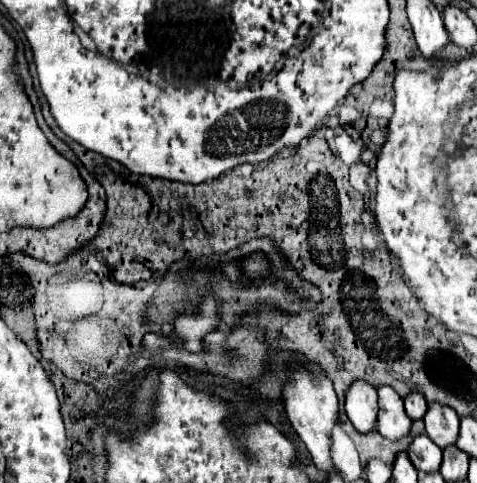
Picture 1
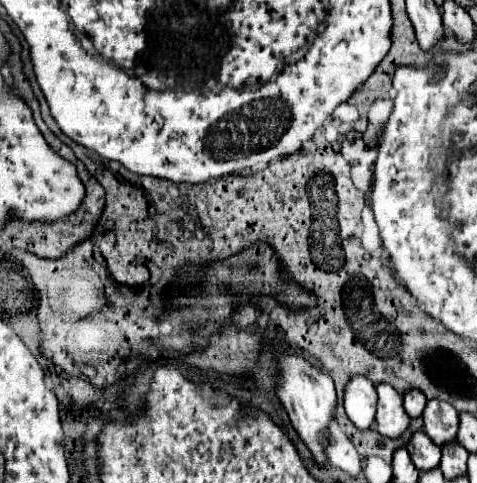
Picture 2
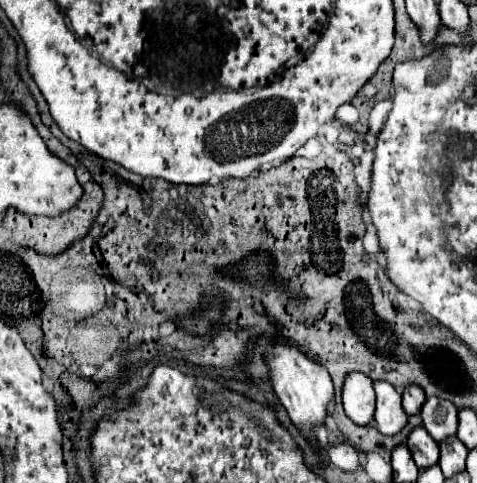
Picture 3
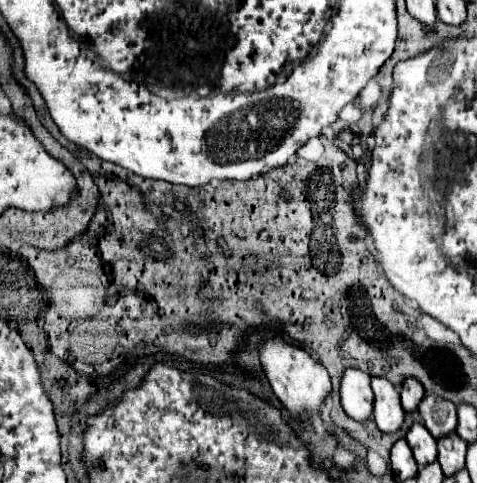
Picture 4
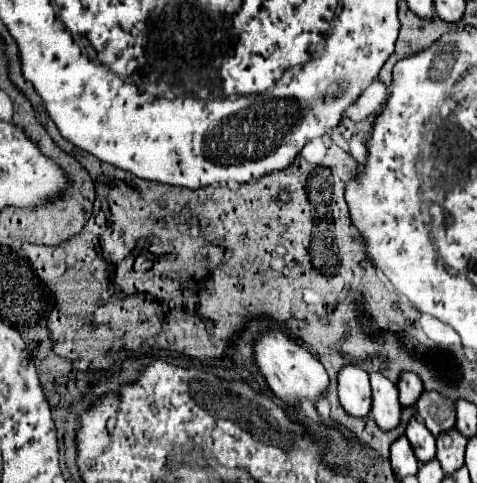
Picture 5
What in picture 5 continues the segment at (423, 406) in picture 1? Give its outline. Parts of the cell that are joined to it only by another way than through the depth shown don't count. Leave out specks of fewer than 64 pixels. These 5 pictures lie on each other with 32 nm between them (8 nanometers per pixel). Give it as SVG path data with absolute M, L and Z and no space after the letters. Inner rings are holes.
M412 374L400 378L398 390L400 390L400 404L404 408L412 408L418 402L418 398L422 396L422 392L424 392L424 388L420 384L420 378L412 376Z

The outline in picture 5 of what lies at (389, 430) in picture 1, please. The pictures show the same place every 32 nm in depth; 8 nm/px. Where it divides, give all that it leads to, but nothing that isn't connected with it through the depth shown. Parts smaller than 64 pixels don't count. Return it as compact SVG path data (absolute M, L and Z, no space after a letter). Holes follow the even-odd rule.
M370 374L372 382L372 418L382 430L394 430L400 424L402 406L398 400L398 388L380 374Z

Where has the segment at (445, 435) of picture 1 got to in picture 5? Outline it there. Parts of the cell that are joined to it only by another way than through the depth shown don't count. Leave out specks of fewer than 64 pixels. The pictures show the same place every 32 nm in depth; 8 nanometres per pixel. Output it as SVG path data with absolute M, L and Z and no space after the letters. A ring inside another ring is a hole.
M424 392L416 402L416 410L432 436L440 436L456 428L456 406L438 392Z

